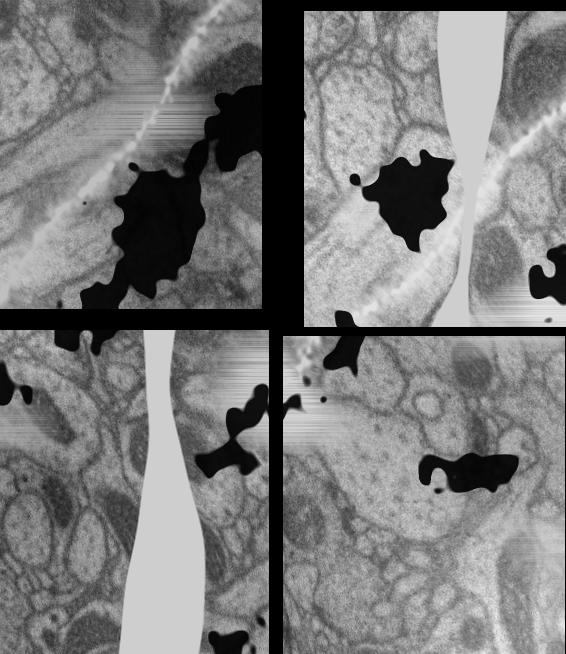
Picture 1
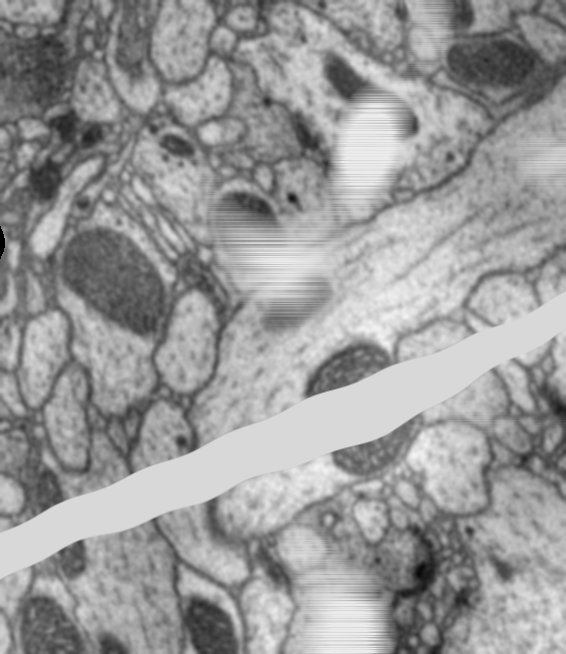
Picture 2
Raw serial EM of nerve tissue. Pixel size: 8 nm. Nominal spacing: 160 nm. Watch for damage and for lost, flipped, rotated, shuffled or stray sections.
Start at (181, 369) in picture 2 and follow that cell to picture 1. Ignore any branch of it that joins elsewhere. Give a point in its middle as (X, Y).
(418, 40)

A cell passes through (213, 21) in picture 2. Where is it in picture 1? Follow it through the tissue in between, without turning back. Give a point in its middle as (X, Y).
(28, 527)

